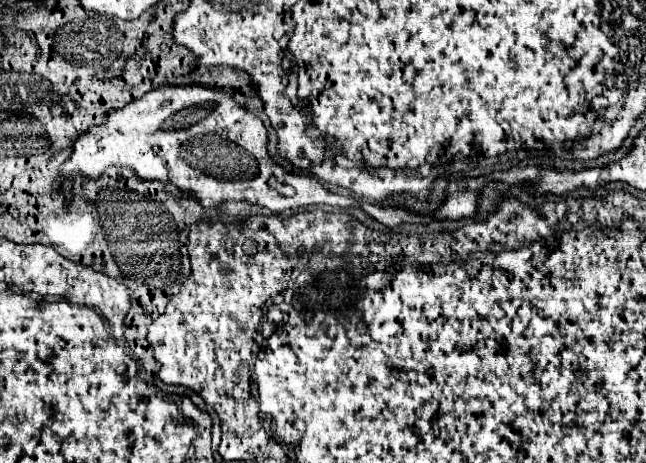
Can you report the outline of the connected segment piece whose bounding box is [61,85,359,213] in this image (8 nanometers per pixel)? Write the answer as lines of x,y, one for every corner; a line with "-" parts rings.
157,85
125,109
111,111
103,125
81,135
61,173
69,177
71,171
79,171
99,177
109,165
129,165
145,181
173,183
193,193
205,209
229,201
257,203
273,213
303,207
303,203
329,203
337,209
359,205
351,197
327,191
315,177
289,173
271,159
267,141
263,121
237,105
229,93
205,85

